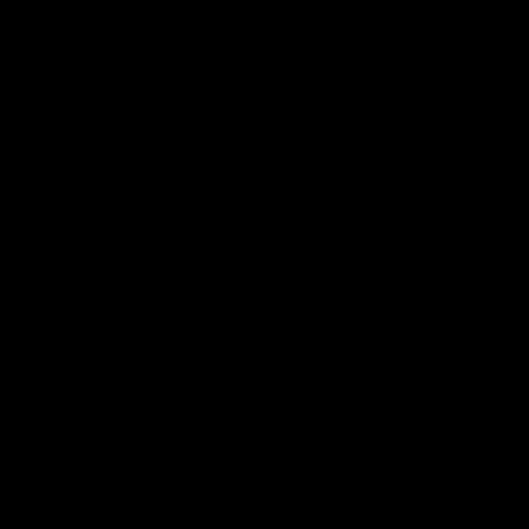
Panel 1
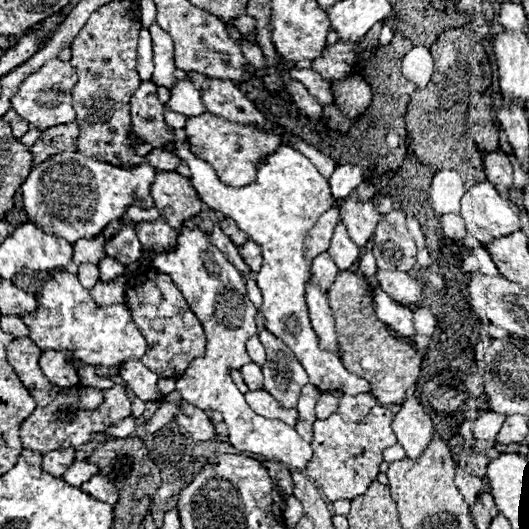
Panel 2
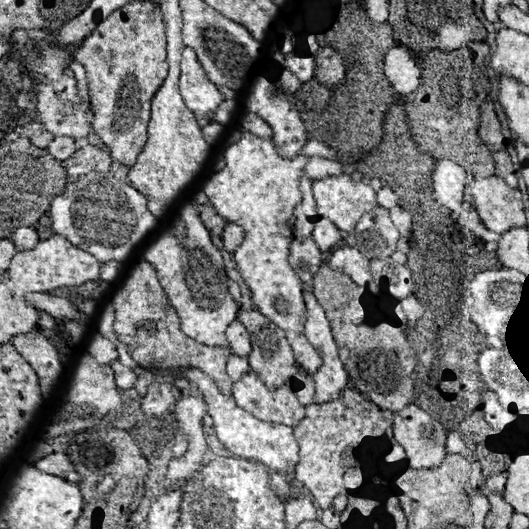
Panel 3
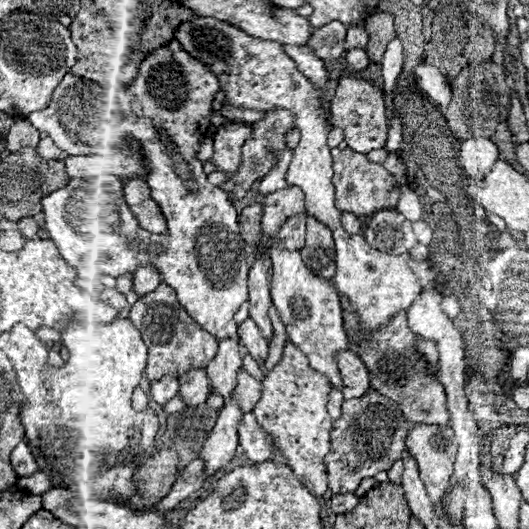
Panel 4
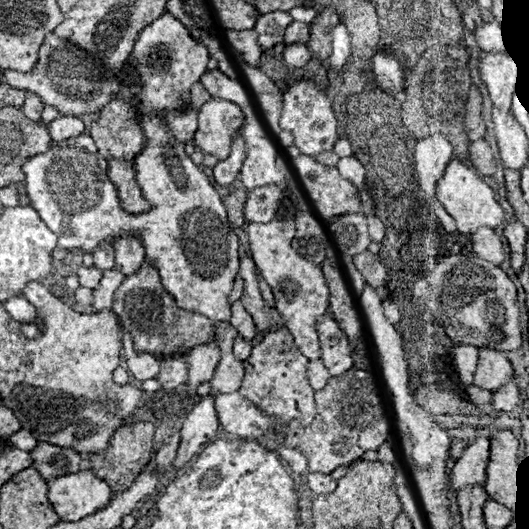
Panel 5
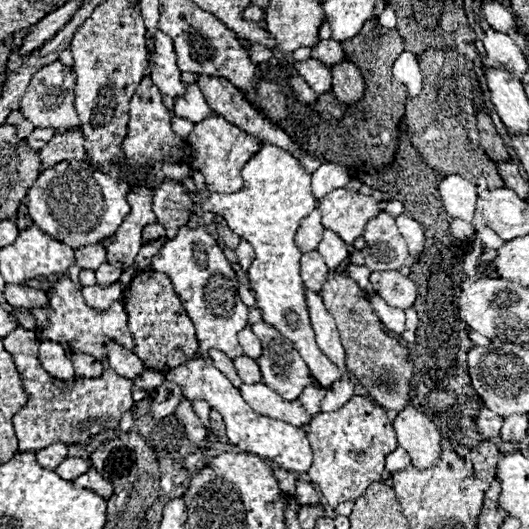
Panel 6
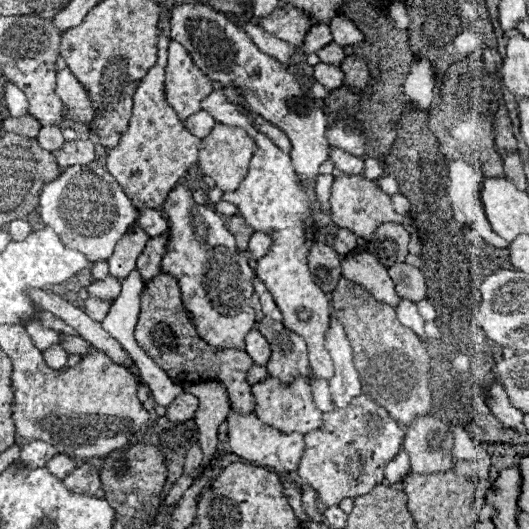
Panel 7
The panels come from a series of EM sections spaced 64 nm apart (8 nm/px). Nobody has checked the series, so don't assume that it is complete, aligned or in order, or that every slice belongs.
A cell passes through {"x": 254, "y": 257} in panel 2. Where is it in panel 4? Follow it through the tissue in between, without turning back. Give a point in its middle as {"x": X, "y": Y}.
{"x": 278, "y": 206}

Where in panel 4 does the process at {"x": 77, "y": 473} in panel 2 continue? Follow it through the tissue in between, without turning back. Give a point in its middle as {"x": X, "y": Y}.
{"x": 37, "y": 484}

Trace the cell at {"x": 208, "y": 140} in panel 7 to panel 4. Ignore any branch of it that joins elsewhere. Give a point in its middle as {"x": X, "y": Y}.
{"x": 229, "y": 141}

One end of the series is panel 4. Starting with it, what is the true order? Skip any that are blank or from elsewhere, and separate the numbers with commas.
4, 5, 7, 3, 6, 2

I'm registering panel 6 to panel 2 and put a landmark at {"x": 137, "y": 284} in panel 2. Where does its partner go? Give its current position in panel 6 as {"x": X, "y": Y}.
{"x": 133, "y": 282}

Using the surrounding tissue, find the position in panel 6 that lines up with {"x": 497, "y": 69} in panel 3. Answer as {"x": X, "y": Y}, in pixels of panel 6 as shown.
{"x": 489, "y": 74}

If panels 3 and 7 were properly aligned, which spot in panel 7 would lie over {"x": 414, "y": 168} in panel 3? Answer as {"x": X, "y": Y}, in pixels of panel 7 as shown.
{"x": 425, "y": 174}

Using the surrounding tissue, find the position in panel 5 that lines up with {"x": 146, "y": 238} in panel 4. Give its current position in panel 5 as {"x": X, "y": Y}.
{"x": 127, "y": 218}

